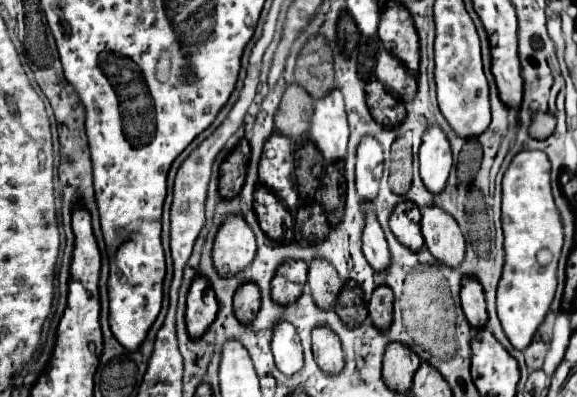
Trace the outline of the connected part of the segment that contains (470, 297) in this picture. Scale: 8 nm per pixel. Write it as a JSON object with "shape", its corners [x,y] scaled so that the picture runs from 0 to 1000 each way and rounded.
{"shape":[[[804,700],[797,751],[801,751],[801,781],[804,781],[815,821],[821,831],[839,826],[846,811],[846,786],[842,786],[839,736],[835,736],[835,720],[828,715],[828,705]]]}

